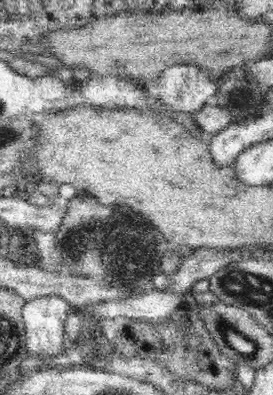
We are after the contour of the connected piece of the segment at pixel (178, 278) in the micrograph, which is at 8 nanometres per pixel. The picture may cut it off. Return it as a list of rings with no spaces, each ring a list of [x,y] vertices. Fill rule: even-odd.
[[[209,247],[193,249],[191,256],[179,266],[177,273],[168,276],[169,282],[167,282],[165,291],[187,297],[187,290],[193,286],[193,282],[208,279],[221,268],[243,257],[249,257],[249,255]]]

